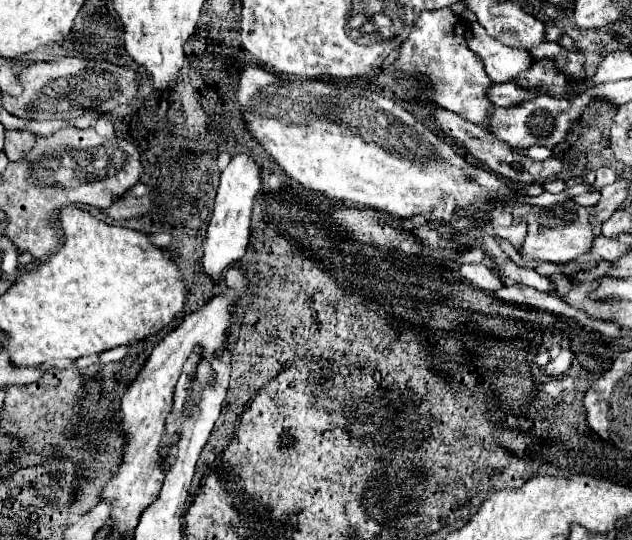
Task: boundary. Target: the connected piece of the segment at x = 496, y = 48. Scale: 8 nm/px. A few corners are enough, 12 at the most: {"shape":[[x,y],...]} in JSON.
{"shape":[[467,25],[467,47],[493,83],[509,83],[533,63],[525,49]]}

